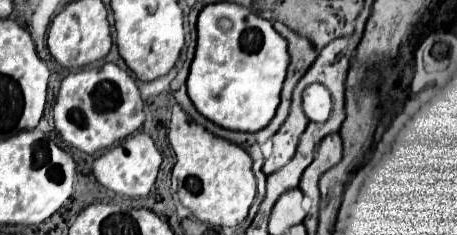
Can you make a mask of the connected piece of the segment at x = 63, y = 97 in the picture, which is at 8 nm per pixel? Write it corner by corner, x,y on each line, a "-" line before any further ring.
117,64
81,68
63,78
55,100
55,128
61,138
81,152
95,154
141,128
143,98
135,80

